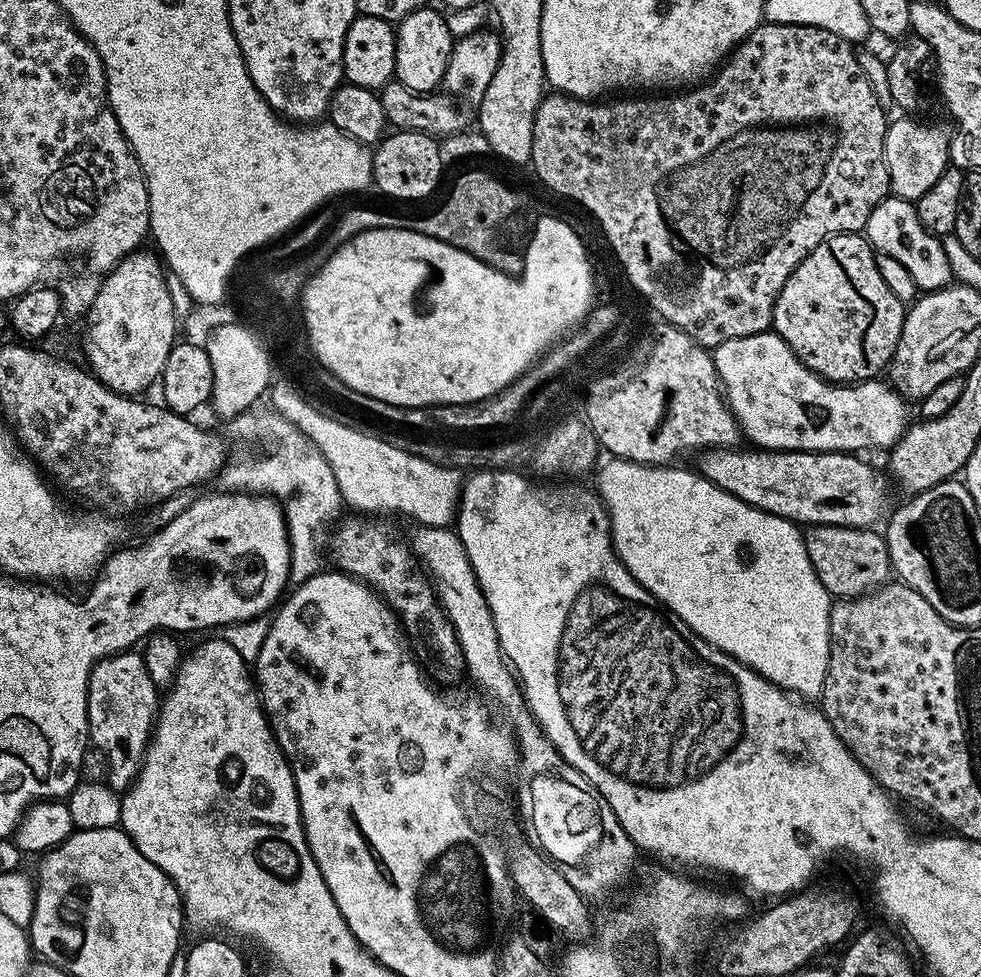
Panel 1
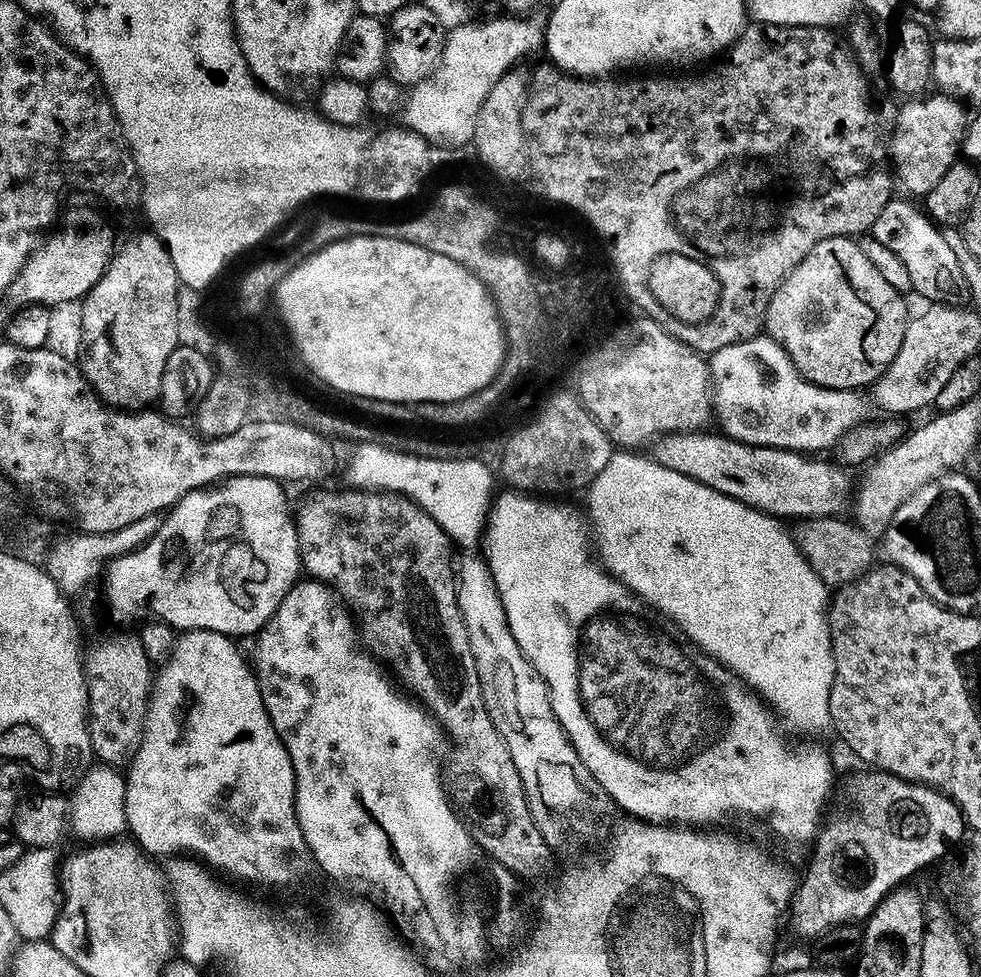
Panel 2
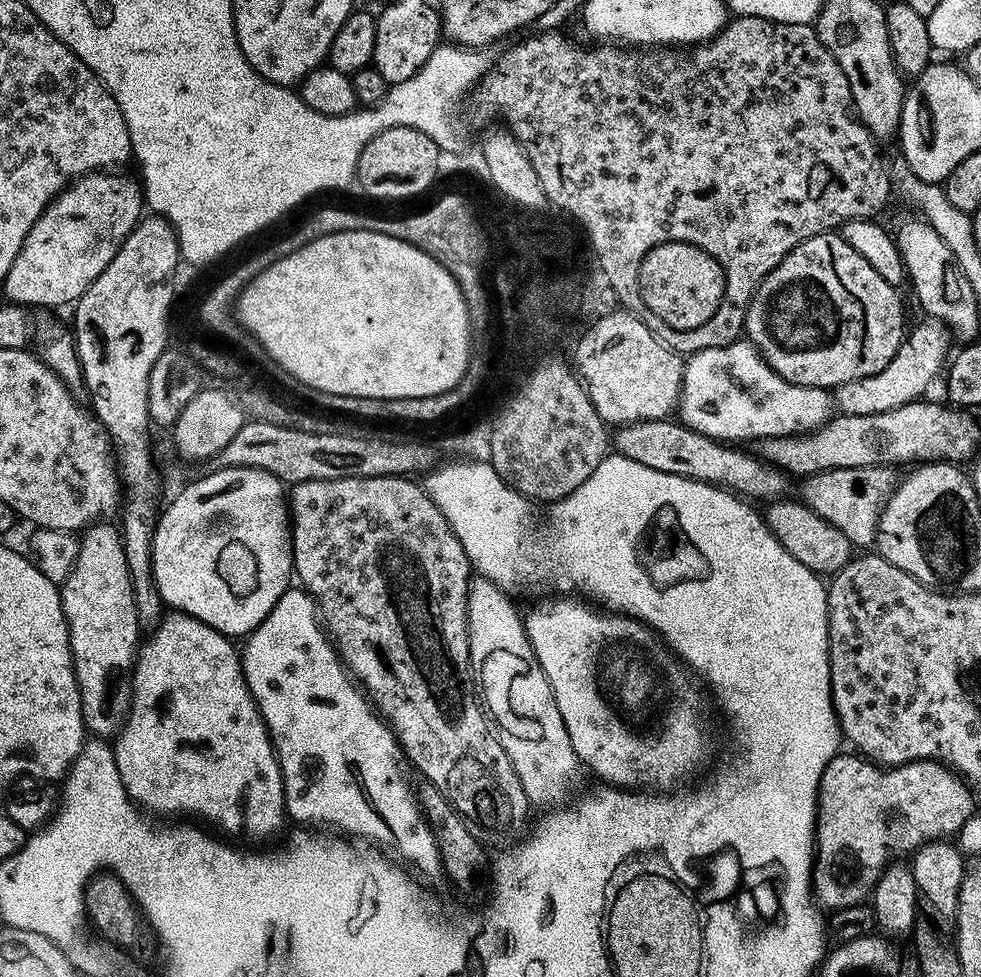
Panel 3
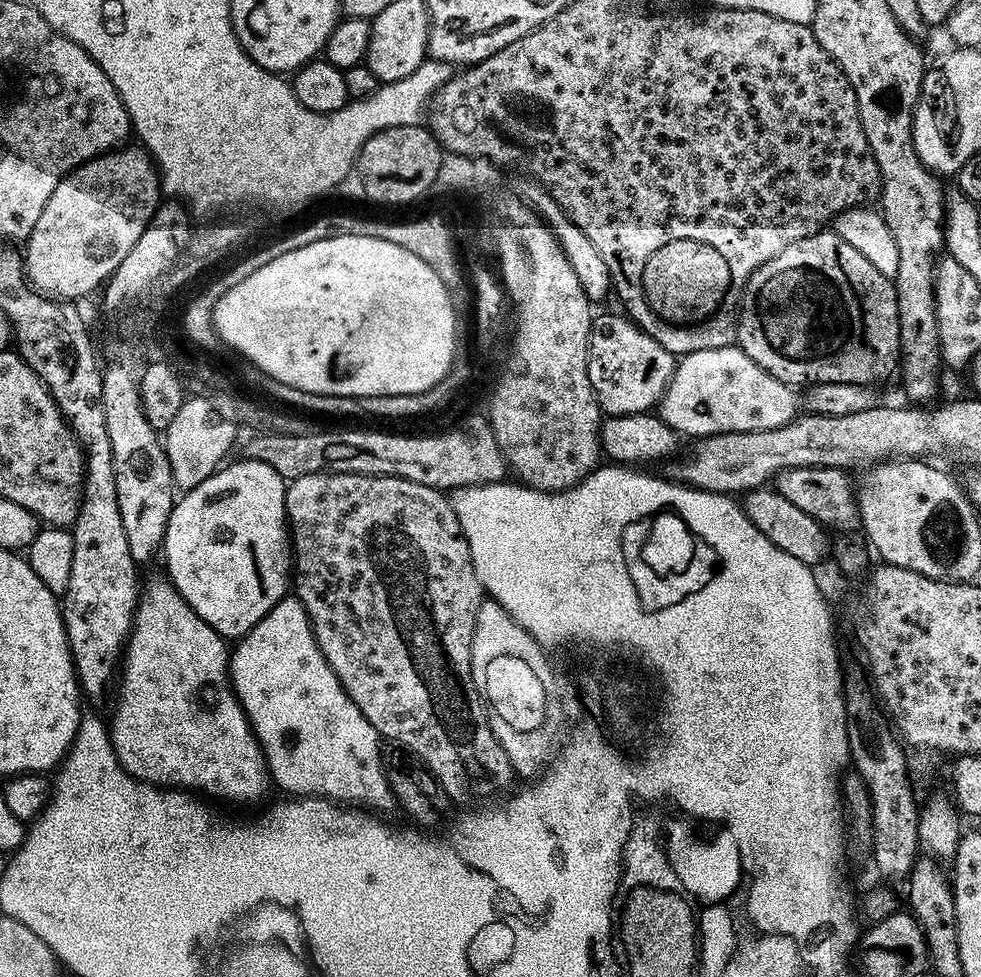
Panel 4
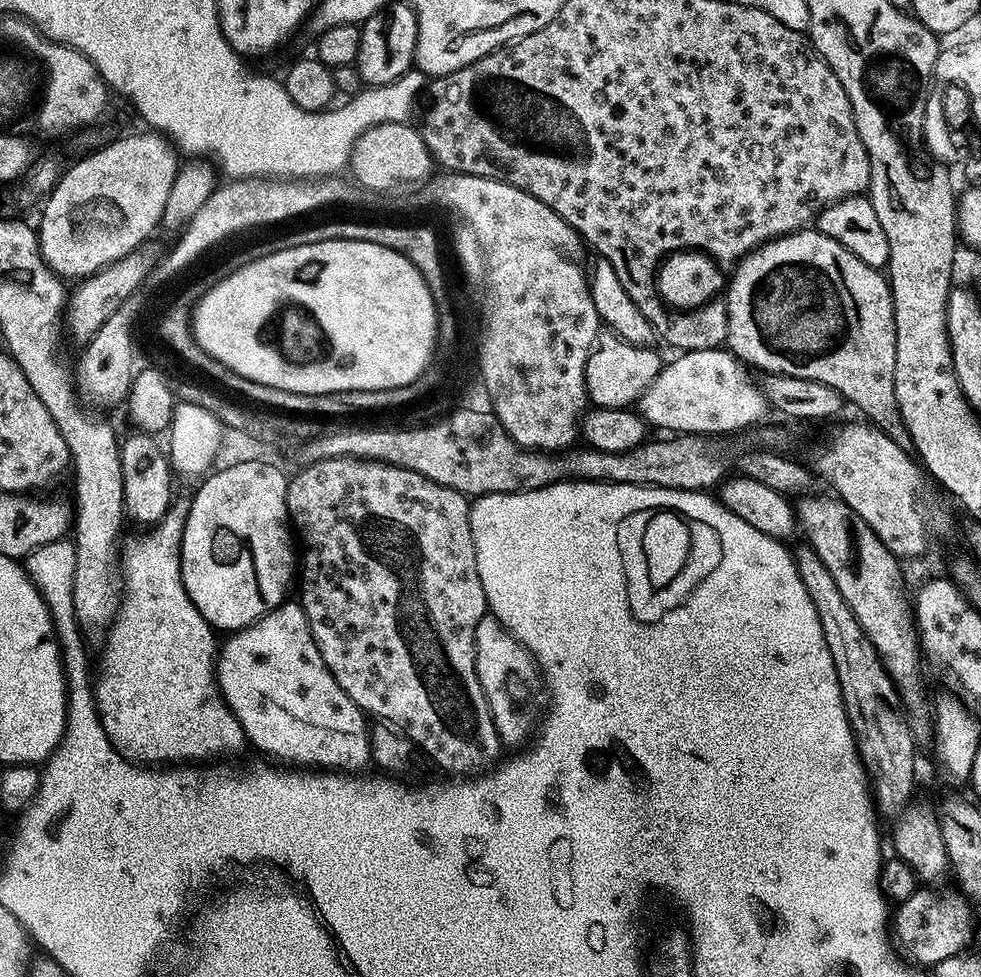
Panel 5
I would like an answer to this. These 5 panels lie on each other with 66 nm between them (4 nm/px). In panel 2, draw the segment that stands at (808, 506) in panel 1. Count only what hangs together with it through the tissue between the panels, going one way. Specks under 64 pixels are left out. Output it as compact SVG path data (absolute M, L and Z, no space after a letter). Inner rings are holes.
M701 430L698 432L667 432L651 441L651 459L657 460L666 470L678 470L686 478L698 482L702 486L710 486L718 494L726 494L746 506L756 508L767 516L785 518L807 518L809 516L839 517L844 507L849 507L854 496L854 480L848 477L849 469L839 463L831 464L824 458L813 458L802 452L791 452L788 448L771 448L738 442L719 431Z

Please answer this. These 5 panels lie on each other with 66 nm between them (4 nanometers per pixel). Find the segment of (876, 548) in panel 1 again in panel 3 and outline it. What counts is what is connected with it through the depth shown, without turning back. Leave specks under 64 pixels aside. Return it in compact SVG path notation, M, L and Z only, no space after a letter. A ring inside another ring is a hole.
M788 499L773 500L767 505L766 519L774 538L778 538L778 542L782 542L790 555L802 562L802 566L817 574L834 574L839 568L846 566L854 556L854 545L846 538L846 534L826 522L826 518L814 514L814 510L810 510L799 499Z

